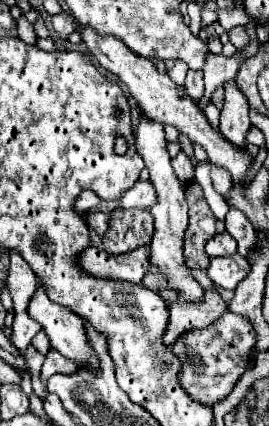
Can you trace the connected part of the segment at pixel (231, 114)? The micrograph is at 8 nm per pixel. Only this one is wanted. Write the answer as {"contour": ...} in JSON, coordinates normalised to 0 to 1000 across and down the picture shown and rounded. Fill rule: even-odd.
{"contour":[[[844,190],[836,200],[836,232],[822,256],[822,284],[814,303],[881,345],[911,345],[911,312],[933,298],[926,284],[926,246],[911,237],[911,223],[881,209],[874,190]]]}

